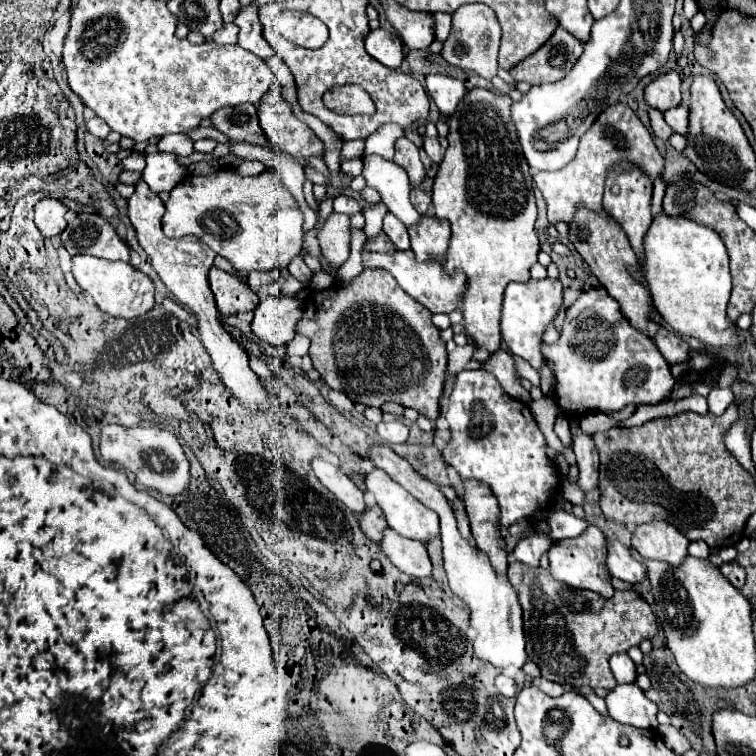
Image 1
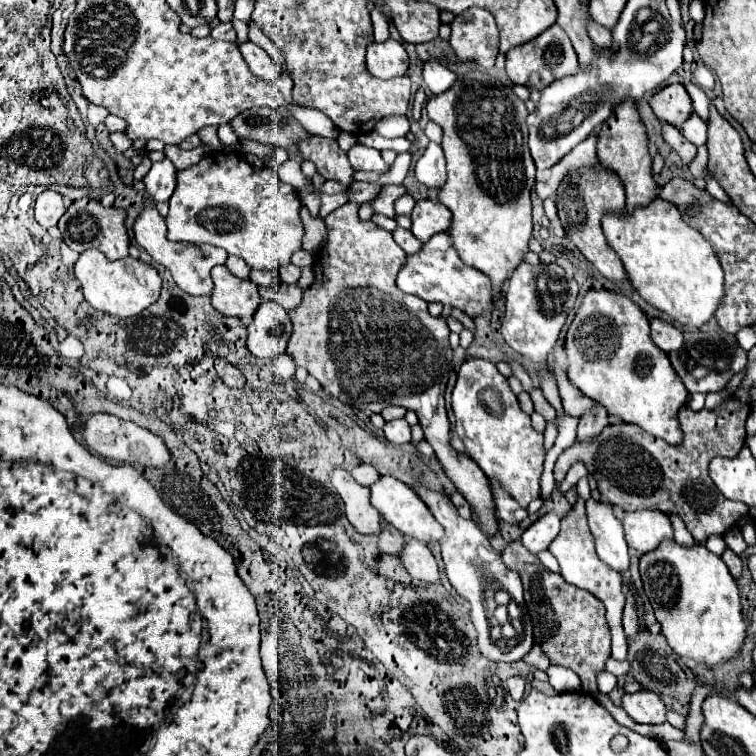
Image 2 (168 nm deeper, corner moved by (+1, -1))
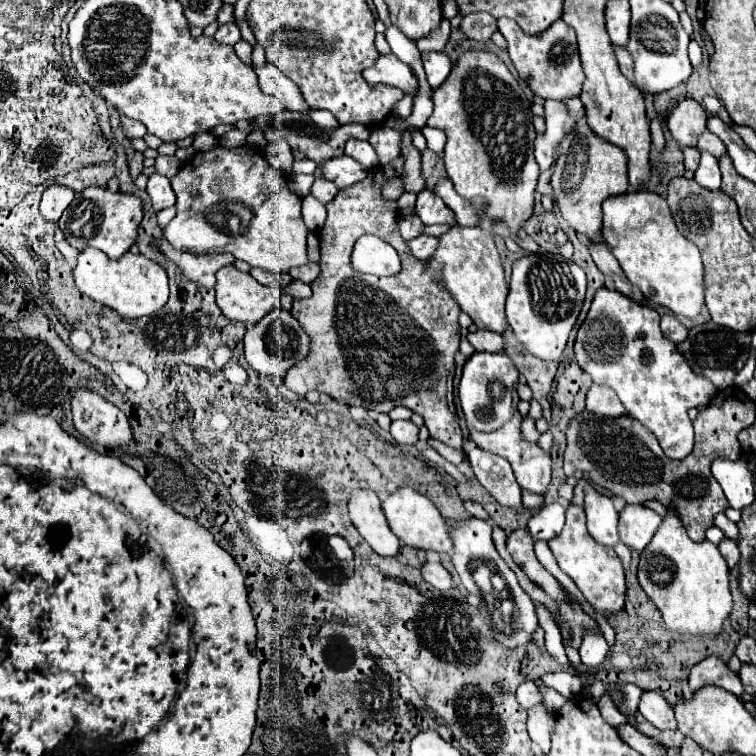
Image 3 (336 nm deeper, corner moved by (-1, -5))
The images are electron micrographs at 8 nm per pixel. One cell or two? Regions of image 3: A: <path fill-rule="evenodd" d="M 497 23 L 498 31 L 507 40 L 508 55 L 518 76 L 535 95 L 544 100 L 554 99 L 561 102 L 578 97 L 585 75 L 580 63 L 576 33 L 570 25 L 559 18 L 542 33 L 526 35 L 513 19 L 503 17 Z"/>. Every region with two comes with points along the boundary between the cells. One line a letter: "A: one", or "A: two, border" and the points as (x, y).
A: one

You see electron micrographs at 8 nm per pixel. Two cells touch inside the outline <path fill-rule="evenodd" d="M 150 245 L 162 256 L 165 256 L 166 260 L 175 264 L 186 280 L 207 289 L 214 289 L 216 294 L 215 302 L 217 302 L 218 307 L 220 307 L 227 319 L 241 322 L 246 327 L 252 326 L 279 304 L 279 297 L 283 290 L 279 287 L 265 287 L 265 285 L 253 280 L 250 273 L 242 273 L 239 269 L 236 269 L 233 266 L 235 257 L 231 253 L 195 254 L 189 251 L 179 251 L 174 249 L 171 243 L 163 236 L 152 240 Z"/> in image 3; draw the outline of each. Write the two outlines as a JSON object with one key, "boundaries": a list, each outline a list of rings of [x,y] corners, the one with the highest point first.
{"boundaries":[[[[163,236],[152,240],[151,247],[165,256],[178,267],[186,280],[194,284],[214,289],[216,284],[215,273],[218,269],[233,265],[235,257],[231,253],[195,254],[189,251],[179,251],[171,246]]],[[[233,265],[218,269],[215,273],[215,278],[215,302],[217,302],[218,307],[220,307],[227,319],[241,322],[246,327],[258,323],[266,313],[276,307],[283,291],[279,287],[272,288],[261,285],[258,281],[253,280],[250,273],[242,273]]]]}

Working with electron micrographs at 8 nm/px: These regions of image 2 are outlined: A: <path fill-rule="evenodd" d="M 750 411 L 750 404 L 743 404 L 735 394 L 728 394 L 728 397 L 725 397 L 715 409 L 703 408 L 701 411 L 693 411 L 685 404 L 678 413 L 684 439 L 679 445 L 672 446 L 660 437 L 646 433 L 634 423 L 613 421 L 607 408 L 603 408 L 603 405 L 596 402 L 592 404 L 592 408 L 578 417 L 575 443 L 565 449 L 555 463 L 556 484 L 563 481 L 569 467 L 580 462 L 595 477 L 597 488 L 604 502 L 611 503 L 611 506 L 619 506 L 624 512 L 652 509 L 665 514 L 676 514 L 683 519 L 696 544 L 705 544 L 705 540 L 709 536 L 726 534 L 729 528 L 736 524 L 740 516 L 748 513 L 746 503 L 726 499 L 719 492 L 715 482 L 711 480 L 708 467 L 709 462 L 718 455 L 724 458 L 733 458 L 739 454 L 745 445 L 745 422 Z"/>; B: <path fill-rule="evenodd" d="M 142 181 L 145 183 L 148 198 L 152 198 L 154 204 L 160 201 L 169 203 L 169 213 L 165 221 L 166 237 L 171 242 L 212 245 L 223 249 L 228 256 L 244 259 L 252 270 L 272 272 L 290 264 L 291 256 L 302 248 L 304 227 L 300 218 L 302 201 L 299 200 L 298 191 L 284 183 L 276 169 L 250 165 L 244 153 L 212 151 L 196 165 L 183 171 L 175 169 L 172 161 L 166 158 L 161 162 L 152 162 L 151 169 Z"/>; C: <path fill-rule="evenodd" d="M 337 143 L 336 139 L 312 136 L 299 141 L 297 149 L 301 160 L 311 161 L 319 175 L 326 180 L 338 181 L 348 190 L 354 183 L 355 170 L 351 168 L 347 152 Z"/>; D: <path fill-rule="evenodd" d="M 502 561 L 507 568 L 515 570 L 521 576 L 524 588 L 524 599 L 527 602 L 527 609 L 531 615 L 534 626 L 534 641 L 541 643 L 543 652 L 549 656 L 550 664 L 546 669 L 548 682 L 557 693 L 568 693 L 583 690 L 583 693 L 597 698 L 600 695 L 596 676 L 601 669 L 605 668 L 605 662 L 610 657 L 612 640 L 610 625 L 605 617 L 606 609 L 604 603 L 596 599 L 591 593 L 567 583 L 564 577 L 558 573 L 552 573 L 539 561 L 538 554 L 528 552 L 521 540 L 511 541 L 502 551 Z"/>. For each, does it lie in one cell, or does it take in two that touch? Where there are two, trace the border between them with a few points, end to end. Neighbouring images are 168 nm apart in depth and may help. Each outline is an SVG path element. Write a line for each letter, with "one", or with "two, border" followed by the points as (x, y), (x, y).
A: two, border (613, 422), (607, 424), (591, 439), (576, 440)
B: two, border (177, 170), (175, 172), (174, 191), (170, 195), (168, 202)
C: one
D: two, border (550, 664), (561, 664), (570, 668), (578, 677), (582, 689)

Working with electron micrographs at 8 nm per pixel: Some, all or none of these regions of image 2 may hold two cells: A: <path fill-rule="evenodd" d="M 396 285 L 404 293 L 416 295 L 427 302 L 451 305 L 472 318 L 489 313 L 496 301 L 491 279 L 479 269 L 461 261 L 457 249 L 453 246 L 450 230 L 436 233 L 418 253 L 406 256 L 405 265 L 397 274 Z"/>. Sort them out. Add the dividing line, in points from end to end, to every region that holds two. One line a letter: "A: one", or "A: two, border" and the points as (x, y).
A: one

